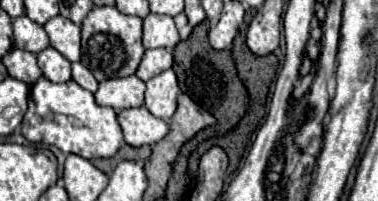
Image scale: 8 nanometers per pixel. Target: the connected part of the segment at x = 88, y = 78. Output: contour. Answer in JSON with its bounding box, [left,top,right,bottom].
[73,62,99,92]

